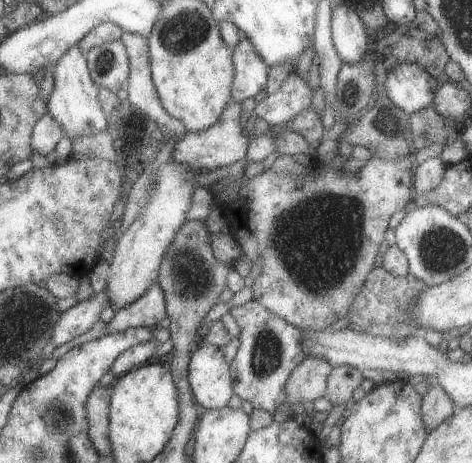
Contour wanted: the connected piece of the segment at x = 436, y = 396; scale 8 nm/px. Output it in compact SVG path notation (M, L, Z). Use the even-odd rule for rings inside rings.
M434 385L430 387L424 397L422 397L422 421L428 429L428 433L440 423L440 421L446 421L446 417L450 417L450 413L454 411L456 407L452 405L452 399L450 395L440 387L440 385Z

